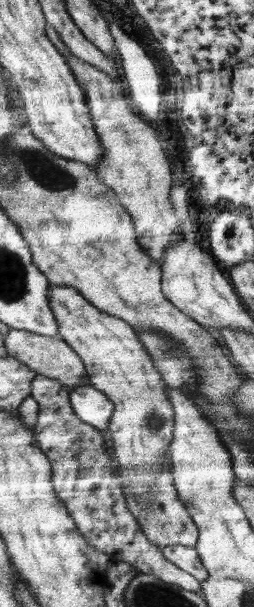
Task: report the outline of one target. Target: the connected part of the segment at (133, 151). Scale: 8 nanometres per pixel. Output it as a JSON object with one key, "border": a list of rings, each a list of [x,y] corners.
{"border":[[[73,52],[67,53],[67,60],[70,61],[70,68],[74,69],[75,78],[86,91],[86,101],[95,119],[98,139],[105,149],[94,171],[103,184],[115,188],[120,203],[132,216],[140,246],[161,266],[167,246],[173,245],[175,238],[179,241],[182,232],[181,219],[170,199],[173,182],[169,161],[157,142],[153,128],[149,128],[146,121],[135,112],[129,114],[129,104],[123,104],[127,102],[125,98],[115,98],[123,90],[117,82],[113,82],[108,74],[103,74],[102,69],[95,68]]]}

